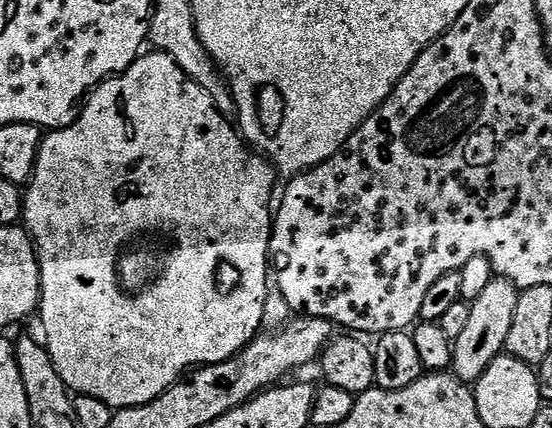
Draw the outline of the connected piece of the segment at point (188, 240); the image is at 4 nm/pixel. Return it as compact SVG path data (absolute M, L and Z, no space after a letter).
M154 49L154 50L151 50L151 52L152 52L152 53L151 53L151 55L149 55L149 53L143 53L143 54L141 54L141 55L139 55L139 56L138 56L138 60L136 60L136 62L134 62L134 64L133 64L133 65L132 65L132 66L130 66L130 68L129 68L129 69L128 69L128 70L127 70L127 71L123 71L123 72L121 72L121 73L119 73L119 74L117 74L117 75L115 75L115 76L113 76L113 77L111 77L111 78L108 78L108 79L106 79L106 80L104 80L104 82L102 82L102 83L100 83L100 84L97 84L97 86L95 86L95 88L94 88L94 90L93 90L93 92L92 92L92 94L91 94L91 95L90 95L90 96L89 96L89 98L87 98L87 99L86 99L86 100L85 100L85 103L84 103L84 106L83 106L83 107L82 107L82 108L81 108L81 111L80 111L80 114L79 114L79 116L78 116L78 121L77 121L77 122L76 122L76 123L73 123L73 124L72 124L72 125L68 125L68 126L67 126L67 127L58 127L58 128L57 128L57 129L54 129L54 132L52 132L52 133L51 133L51 135L50 135L50 132L49 132L49 134L47 134L47 135L46 135L46 136L45 136L45 138L43 138L43 140L42 140L42 145L41 145L41 147L40 147L40 149L39 149L39 150L38 150L38 160L37 160L37 161L36 161L36 165L35 165L35 166L34 166L34 176L32 176L32 177L31 177L31 179L30 179L30 182L29 182L29 184L28 184L28 186L27 186L27 187L26 187L26 188L25 188L25 191L24 191L24 206L23 206L23 208L22 208L22 218L23 218L23 220L24 220L24 227L25 227L25 230L27 230L27 231L29 231L29 232L30 232L30 234L31 234L31 236L32 236L32 238L33 238L33 240L34 240L34 246L35 246L35 248L36 248L36 250L37 250L37 253L38 253L38 264L39 264L39 265L40 265L40 273L41 273L41 274L42 274L42 301L41 301L41 304L40 304L40 316L41 316L41 315L42 315L42 331L43 331L43 333L44 333L44 334L46 334L46 336L44 336L44 342L45 342L45 344L46 344L46 350L47 350L47 351L49 351L49 352L50 352L50 356L51 356L51 357L52 357L52 361L53 361L53 362L54 362L54 368L55 368L55 369L56 369L56 370L58 370L58 372L59 372L59 373L60 373L60 377L61 377L61 378L62 378L62 379L63 379L63 381L64 381L64 382L65 382L65 383L66 383L66 386L67 386L67 388L69 388L69 390L70 390L70 391L71 391L71 392L74 392L74 393L77 393L77 394L80 394L80 395L91 395L91 396L92 396L92 397L96 397L96 398L97 398L97 399L99 399L99 400L100 400L100 401L104 401L104 402L105 402L105 403L106 403L106 404L108 404L108 406L110 406L110 407L111 407L111 409L121 409L121 408L124 408L124 407L143 407L143 405L144 405L144 404L145 404L145 403L150 403L150 402L152 402L152 401L153 401L153 400L154 400L154 399L155 399L155 398L156 398L156 397L160 397L160 396L161 396L161 395L162 395L162 394L164 394L164 392L165 392L165 391L168 391L168 390L170 390L170 388L171 388L171 387L173 387L173 386L174 386L174 384L175 384L175 383L177 383L177 382L179 382L179 380L181 380L181 379L182 379L182 378L183 378L183 376L185 376L185 375L186 375L186 374L187 374L187 372L189 372L189 371L190 371L190 370L191 370L191 369L197 369L197 368L199 368L199 367L205 367L205 366L206 366L206 364L207 364L207 363L222 363L222 362L224 362L224 360L225 360L225 359L231 359L231 357L233 357L233 356L234 356L234 355L237 355L237 354L238 354L238 352L240 352L240 351L243 351L243 349L245 349L245 348L246 348L246 346L248 346L248 344L250 344L250 342L252 342L252 341L253 341L253 339L255 339L255 337L256 337L256 336L257 336L257 335L258 335L258 334L259 334L259 332L261 332L261 331L262 331L262 330L263 330L263 325L262 325L262 318L263 318L263 317L264 317L264 301L265 301L265 300L266 300L266 293L267 293L267 290L268 290L268 282L267 282L267 283L266 283L266 275L267 275L267 279L268 279L268 272L269 272L269 271L270 271L270 270L271 270L271 267L272 267L272 260L271 260L271 257L270 257L270 232L271 232L271 230L272 230L272 203L271 203L271 207L270 207L270 198L272 198L272 197L273 197L273 195L274 195L274 175L275 175L275 176L276 176L276 171L275 171L275 168L274 168L274 167L273 167L273 166L272 166L272 164L271 164L271 162L270 162L270 160L269 160L269 158L266 158L266 157L263 157L263 156L262 156L262 155L261 155L261 154L259 154L259 152L258 152L258 151L257 151L257 150L254 150L254 149L251 149L251 148L250 148L250 147L249 147L249 146L248 146L248 144L247 144L247 142L246 142L246 140L245 140L245 139L243 139L243 138L242 138L242 136L241 136L241 134L240 134L240 131L239 131L239 128L238 128L238 127L237 127L237 126L235 126L235 124L234 124L234 123L233 123L233 122L231 122L231 120L230 120L230 119L229 119L229 118L227 118L227 116L224 116L224 115L222 115L222 114L221 114L221 113L220 113L220 109L216 109L216 101L212 101L212 97L211 97L211 96L210 96L210 94L209 94L209 93L208 93L208 89L200 89L200 85L196 85L196 81L192 81L192 80L191 80L191 79L190 79L190 78L189 78L189 77L187 77L187 75L186 75L186 74L185 74L185 73L184 73L184 69L180 69L180 65L179 65L179 64L178 64L178 63L177 63L177 61L175 61L175 59L173 59L173 58L172 58L172 57L168 57L168 56L167 56L167 55L165 55L165 54L164 54L164 53L163 53L163 52L162 52L162 51L160 51L160 50L157 50L157 49Z

